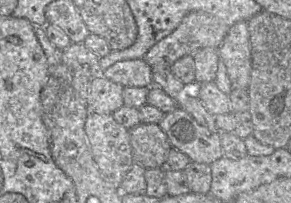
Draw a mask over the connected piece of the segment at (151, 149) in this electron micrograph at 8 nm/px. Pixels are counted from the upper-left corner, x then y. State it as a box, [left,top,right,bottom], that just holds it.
[129,122,172,168]

